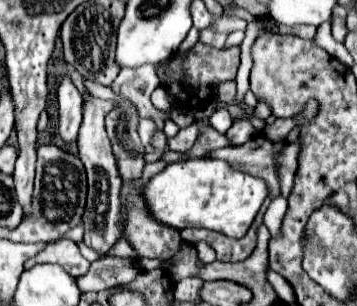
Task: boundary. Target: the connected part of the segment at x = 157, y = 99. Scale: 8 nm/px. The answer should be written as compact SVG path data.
M156 88L156 90L152 92L152 104L154 104L158 110L162 111L170 111L174 108L174 102L170 100L170 96L166 94L164 88Z

